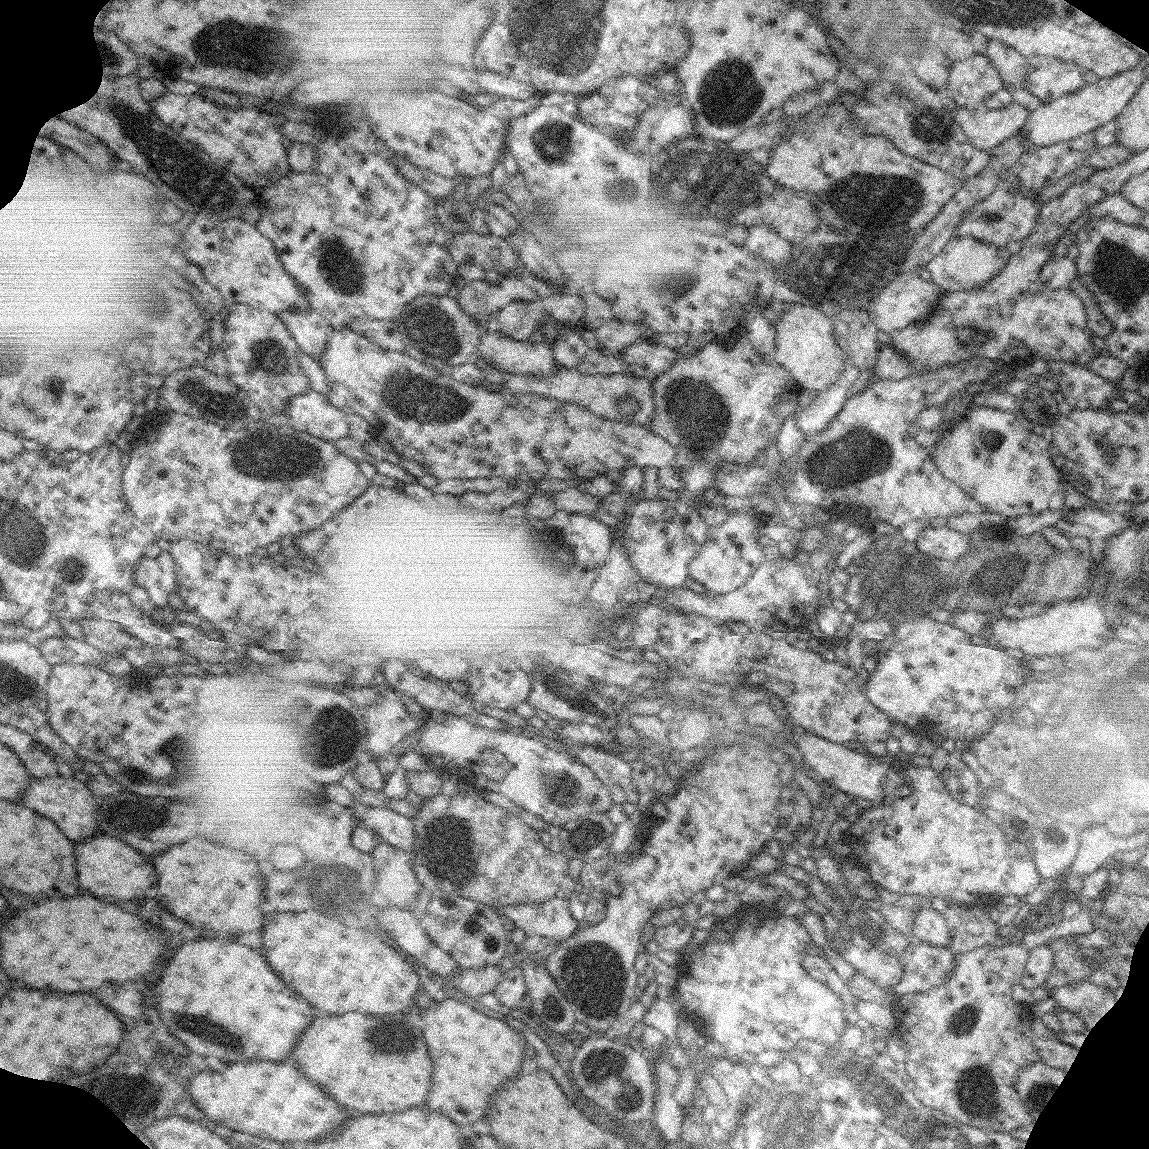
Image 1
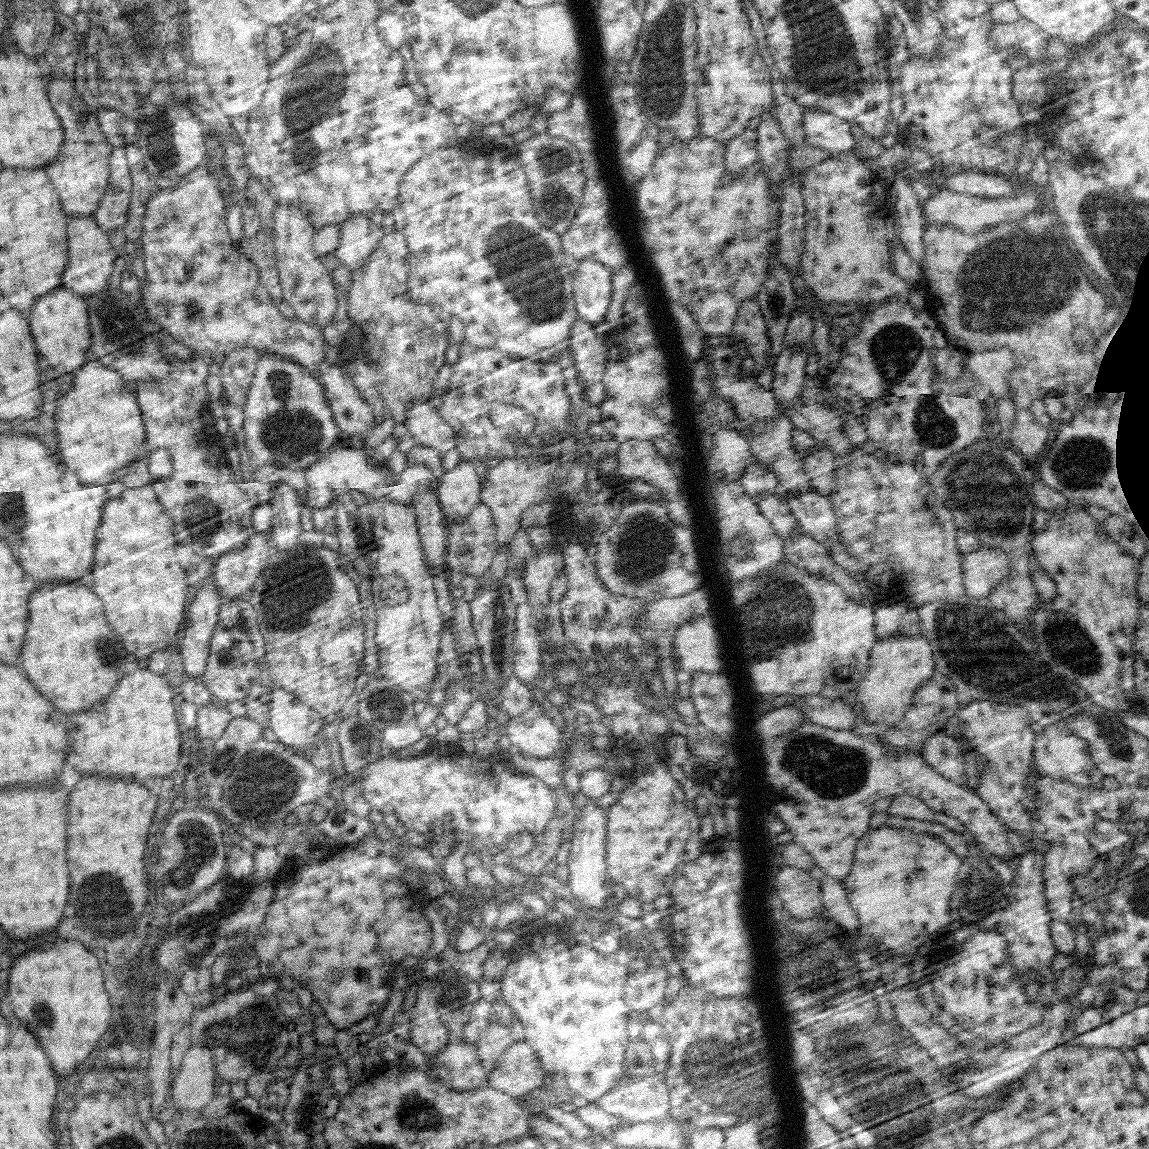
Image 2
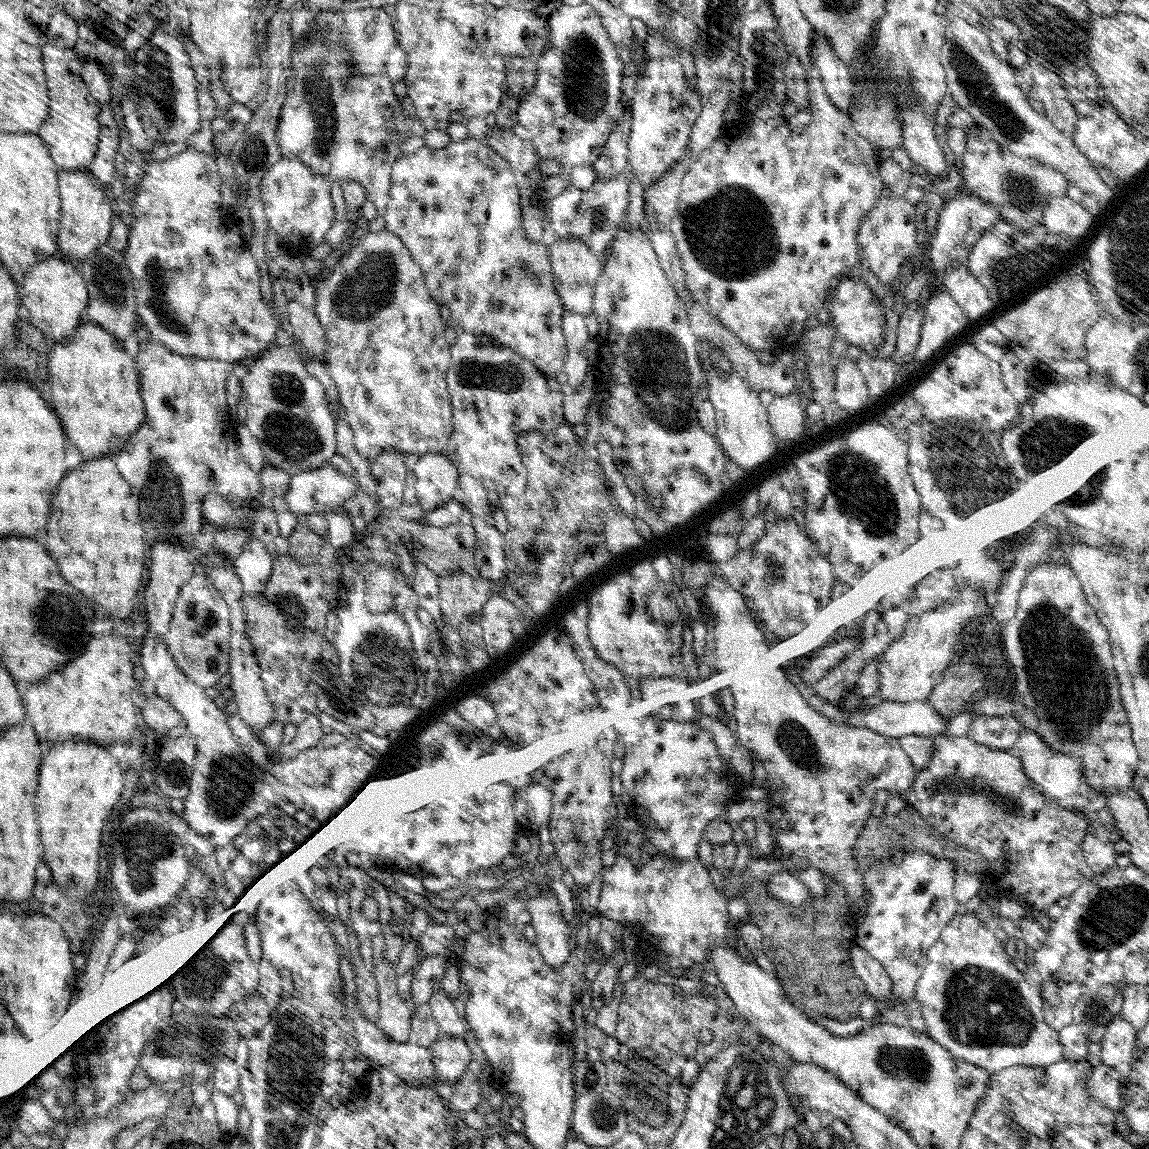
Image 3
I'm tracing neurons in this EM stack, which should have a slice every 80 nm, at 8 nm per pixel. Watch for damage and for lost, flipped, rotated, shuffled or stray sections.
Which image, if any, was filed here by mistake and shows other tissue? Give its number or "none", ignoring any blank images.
none

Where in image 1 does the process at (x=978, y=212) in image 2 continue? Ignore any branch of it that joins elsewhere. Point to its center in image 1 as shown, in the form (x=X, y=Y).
(x=456, y=37)

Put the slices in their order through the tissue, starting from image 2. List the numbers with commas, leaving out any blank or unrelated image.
2, 1, 3

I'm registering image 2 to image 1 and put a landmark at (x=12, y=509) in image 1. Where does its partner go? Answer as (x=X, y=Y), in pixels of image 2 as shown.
(x=334, y=78)

